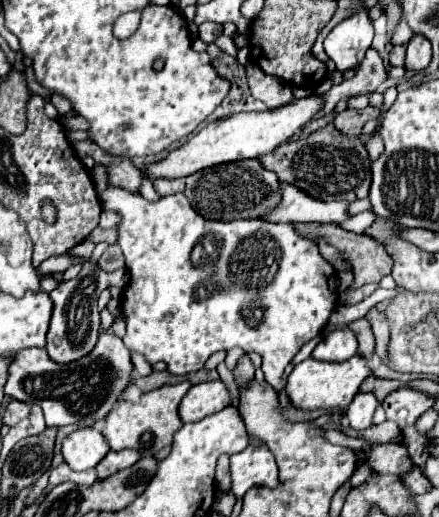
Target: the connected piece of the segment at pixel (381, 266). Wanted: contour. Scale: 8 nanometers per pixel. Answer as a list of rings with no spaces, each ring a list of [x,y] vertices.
[[[298,222],[298,224],[292,224],[294,230],[304,236],[306,240],[314,240],[318,244],[320,238],[324,238],[330,246],[334,246],[342,258],[346,258],[350,264],[352,264],[352,271],[354,275],[354,281],[352,287],[357,289],[362,284],[368,284],[368,282],[378,282],[382,276],[386,276],[390,270],[392,270],[392,258],[386,254],[386,246],[374,238],[370,238],[368,234],[356,234],[356,232],[348,232],[344,228],[340,228],[338,224],[318,224],[318,222]]]

